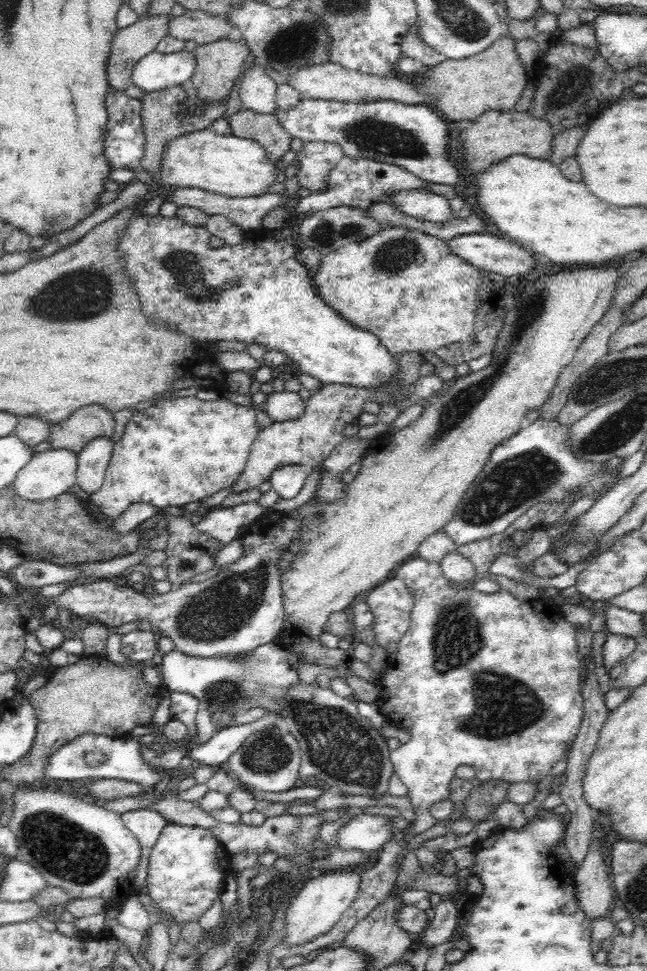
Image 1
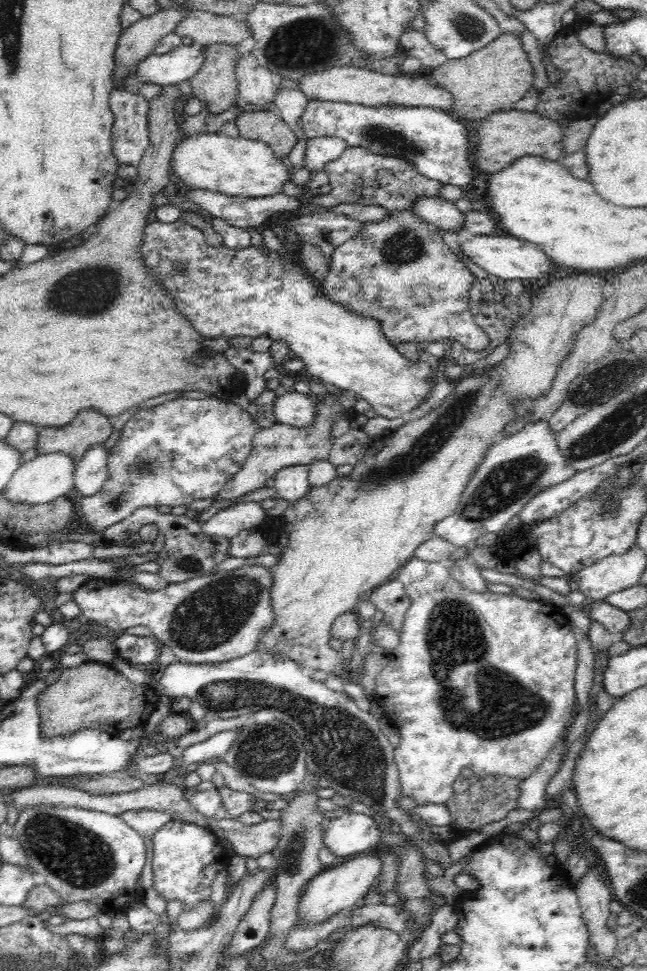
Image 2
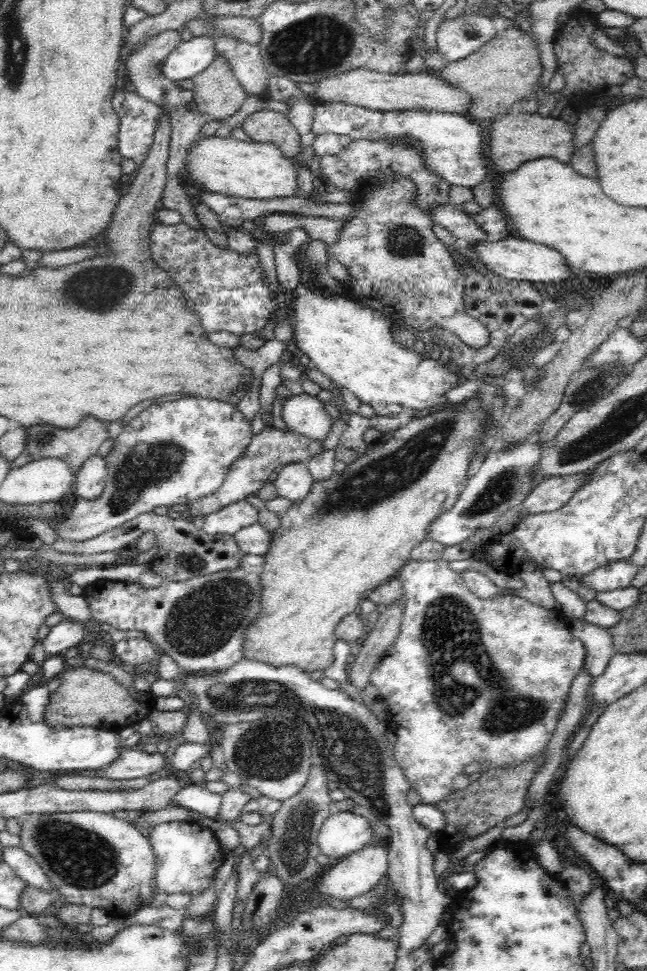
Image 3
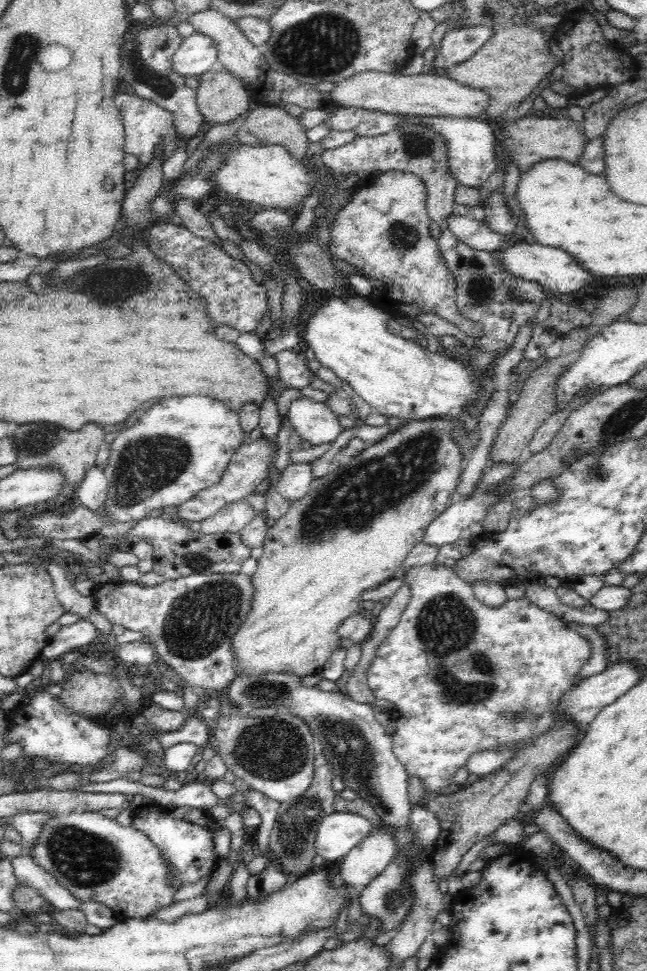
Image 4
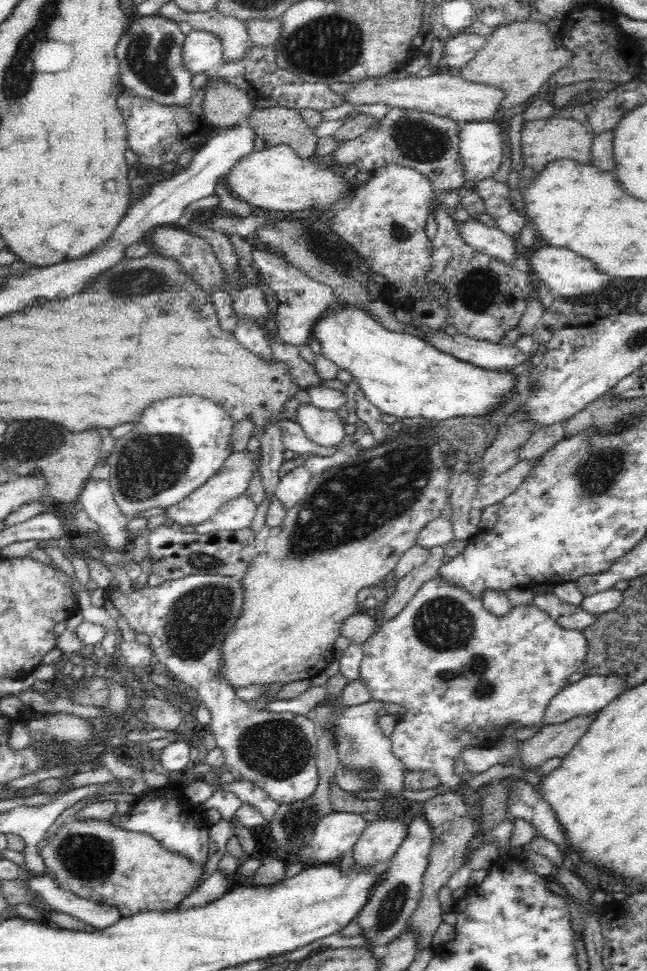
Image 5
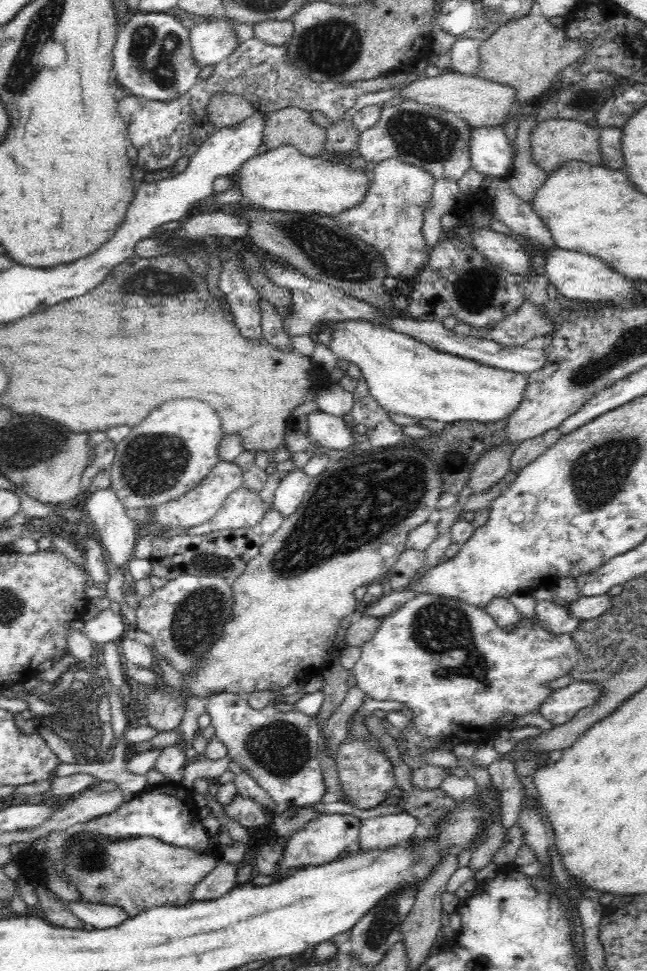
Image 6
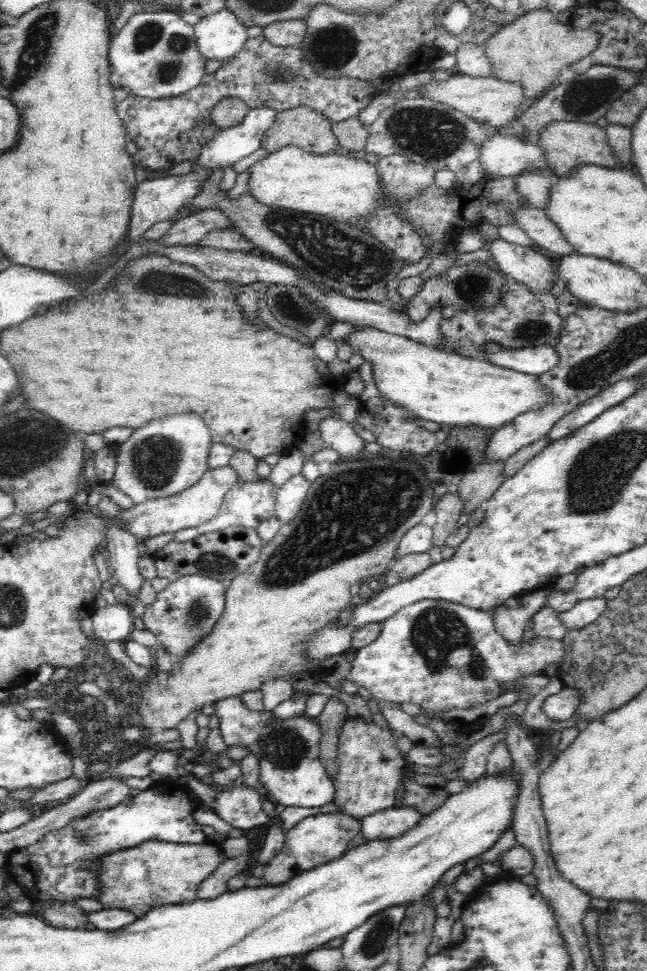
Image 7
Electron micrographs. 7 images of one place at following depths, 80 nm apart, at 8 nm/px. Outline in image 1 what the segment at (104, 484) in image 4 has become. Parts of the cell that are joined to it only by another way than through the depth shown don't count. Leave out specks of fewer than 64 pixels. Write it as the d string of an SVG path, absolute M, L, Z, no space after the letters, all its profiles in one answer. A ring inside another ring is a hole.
M100 436L88 442L77 454L77 484L84 492L95 493L101 486L111 461L115 442Z

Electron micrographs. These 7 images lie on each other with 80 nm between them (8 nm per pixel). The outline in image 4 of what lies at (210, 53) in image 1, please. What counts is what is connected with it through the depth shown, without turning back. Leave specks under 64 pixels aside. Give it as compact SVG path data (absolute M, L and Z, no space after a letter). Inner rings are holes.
M211 69L198 81L196 105L206 122L226 124L248 109L248 89L230 71Z

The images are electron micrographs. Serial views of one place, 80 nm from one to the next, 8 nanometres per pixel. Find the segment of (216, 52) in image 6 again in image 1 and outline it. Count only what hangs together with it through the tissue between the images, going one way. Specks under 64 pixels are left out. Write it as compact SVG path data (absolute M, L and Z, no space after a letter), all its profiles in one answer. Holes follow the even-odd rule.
M182 49L174 54L162 54L154 50L136 63L131 79L145 94L160 92L189 83L195 69L192 51Z

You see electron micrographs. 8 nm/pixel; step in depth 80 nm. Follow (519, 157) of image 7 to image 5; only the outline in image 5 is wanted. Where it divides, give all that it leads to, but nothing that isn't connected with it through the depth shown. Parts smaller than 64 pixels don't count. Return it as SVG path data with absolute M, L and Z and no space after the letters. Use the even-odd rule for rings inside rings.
M492 121L456 122L460 143L456 157L462 165L464 185L490 178L502 162L501 130Z

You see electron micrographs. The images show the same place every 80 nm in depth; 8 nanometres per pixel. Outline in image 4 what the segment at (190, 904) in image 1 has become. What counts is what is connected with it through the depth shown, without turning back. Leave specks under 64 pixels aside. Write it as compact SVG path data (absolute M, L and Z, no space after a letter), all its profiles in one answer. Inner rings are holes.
M140 808L135 813L135 821L132 826L142 832L162 853L162 857L168 865L166 881L168 881L168 885L172 885L174 890L178 890L184 885L194 884L212 874L220 861L215 857L214 834L210 829L196 823L164 817L162 808Z

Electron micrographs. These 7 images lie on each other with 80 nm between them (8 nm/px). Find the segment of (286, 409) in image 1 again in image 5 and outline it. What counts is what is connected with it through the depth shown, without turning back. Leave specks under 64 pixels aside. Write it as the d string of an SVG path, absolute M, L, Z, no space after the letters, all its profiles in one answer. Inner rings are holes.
M302 404L296 408L296 422L316 446L334 447L341 444L349 431L335 411L322 410L311 404Z

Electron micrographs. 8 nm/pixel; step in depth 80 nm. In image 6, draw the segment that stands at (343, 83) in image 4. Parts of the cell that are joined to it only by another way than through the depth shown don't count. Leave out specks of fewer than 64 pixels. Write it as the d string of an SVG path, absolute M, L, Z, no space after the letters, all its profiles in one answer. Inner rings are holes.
M446 71L436 77L422 76L415 82L407 85L399 84L401 87L398 97L402 102L416 102L424 106L434 106L457 118L464 120L472 126L496 126L504 125L507 117L515 108L515 90L510 86L503 86L490 80L471 78L470 75Z

